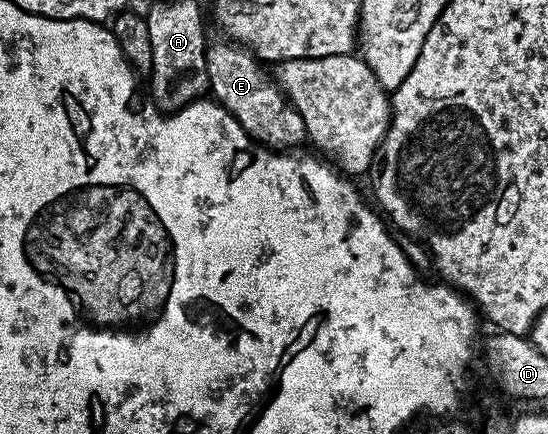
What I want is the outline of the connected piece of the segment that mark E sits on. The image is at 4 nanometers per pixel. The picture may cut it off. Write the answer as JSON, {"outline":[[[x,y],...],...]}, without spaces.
{"outline":[[[230,41],[222,42],[212,42],[207,49],[210,94],[214,102],[222,105],[241,125],[241,129],[245,129],[251,139],[264,147],[298,148],[295,146],[307,139],[305,121],[301,121],[301,113],[297,113],[295,106],[287,100],[278,82],[269,74],[268,68],[247,48]]]}

